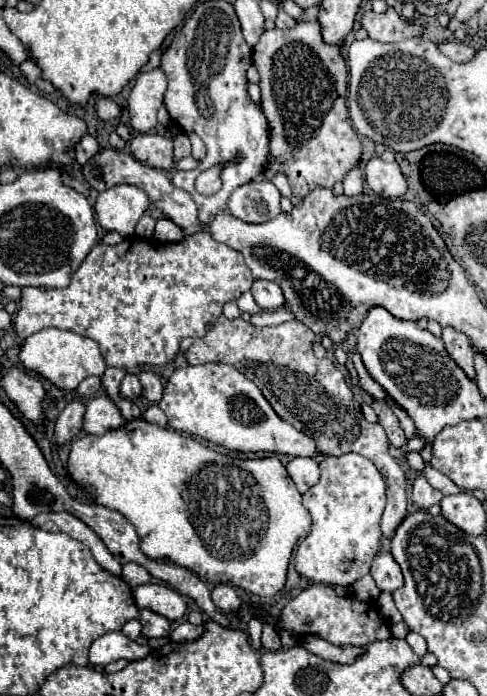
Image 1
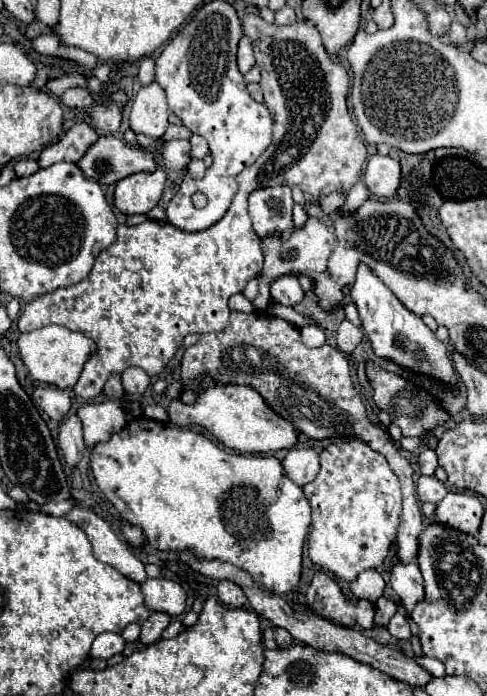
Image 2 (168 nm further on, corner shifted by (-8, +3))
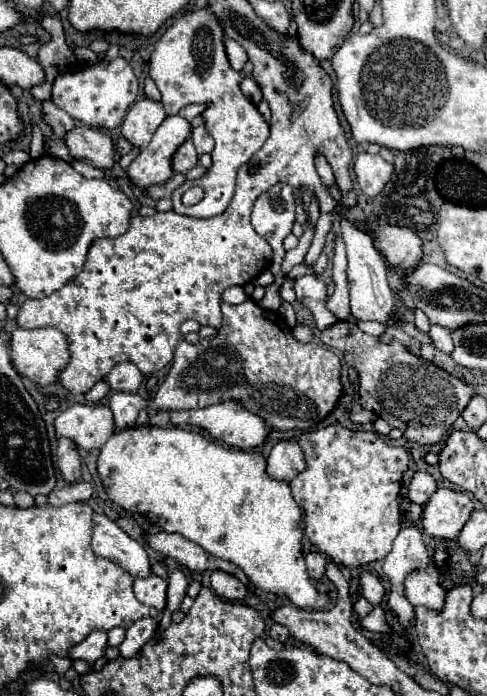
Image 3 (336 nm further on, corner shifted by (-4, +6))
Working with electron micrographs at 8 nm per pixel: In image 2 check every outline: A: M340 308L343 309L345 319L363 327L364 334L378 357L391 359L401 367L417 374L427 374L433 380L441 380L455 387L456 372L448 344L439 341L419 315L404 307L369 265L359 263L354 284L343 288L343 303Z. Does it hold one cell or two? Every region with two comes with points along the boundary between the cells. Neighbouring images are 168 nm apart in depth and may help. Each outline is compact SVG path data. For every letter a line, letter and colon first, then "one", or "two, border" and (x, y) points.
A: two, border (351, 285), (350, 298), (356, 307), (361, 325)

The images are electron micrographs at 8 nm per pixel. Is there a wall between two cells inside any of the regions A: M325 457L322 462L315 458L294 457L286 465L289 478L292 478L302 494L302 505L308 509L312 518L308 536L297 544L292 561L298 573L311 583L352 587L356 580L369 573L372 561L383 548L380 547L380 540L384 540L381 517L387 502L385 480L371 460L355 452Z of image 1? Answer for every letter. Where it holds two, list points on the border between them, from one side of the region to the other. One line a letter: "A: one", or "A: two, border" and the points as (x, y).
A: two, border (319, 462), (319, 480), (302, 494)

